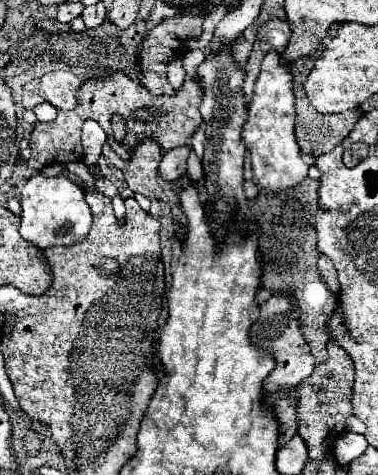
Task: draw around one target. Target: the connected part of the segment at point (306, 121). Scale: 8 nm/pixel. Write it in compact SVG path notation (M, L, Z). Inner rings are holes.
M302 57L302 59L296 59L294 63L290 63L290 73L294 77L294 93L296 93L296 141L302 149L302 153L320 157L324 153L330 153L334 147L338 147L348 137L348 133L354 129L356 121L360 119L362 111L352 109L352 111L336 113L336 115L324 115L324 113L318 113L316 109L312 109L310 101L306 101L306 93L304 93L304 85L302 85L302 81L310 73L310 69L312 69L312 57Z

